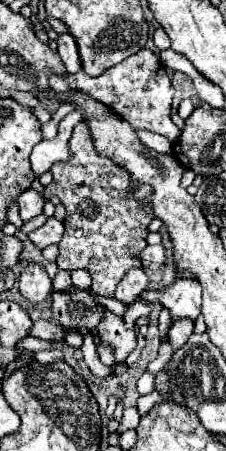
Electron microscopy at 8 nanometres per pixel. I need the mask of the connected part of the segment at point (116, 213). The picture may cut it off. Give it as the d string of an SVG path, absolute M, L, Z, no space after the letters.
M83 121L73 129L69 151L71 159L51 167L53 181L45 187L45 197L59 197L67 209L57 265L69 271L89 269L93 277L91 289L97 295L113 297L123 275L129 269L141 267L139 255L147 247L149 223L153 219L153 207L147 207L143 199L151 193L151 187L141 185L133 191L131 173L95 149L91 129Z

